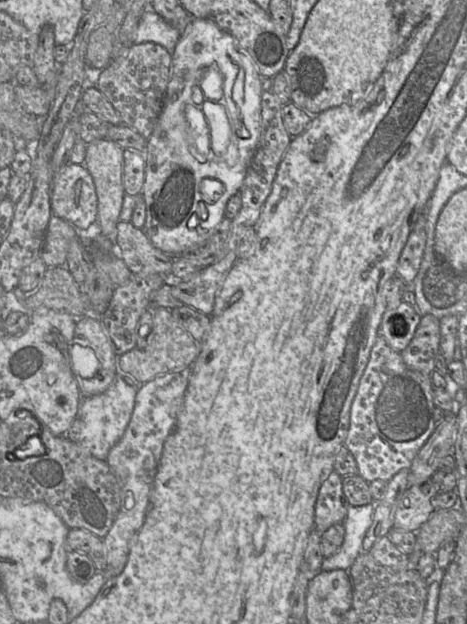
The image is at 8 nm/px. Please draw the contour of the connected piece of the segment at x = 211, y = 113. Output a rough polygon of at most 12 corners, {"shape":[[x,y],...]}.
{"shape":[[222,102],[201,103],[211,150],[222,156],[231,127]]}

